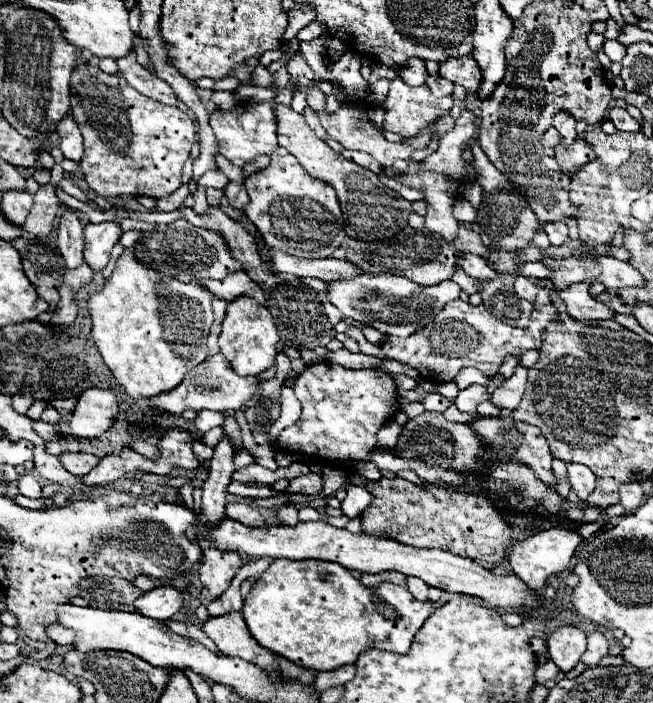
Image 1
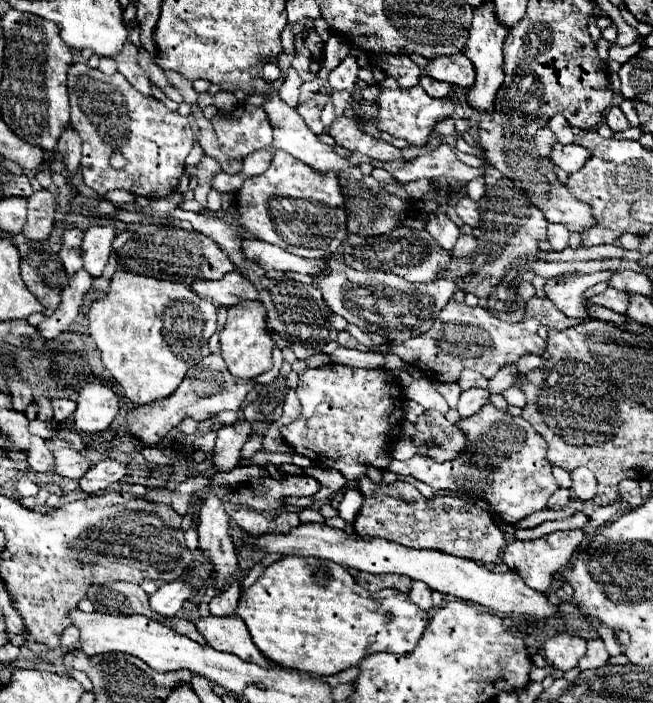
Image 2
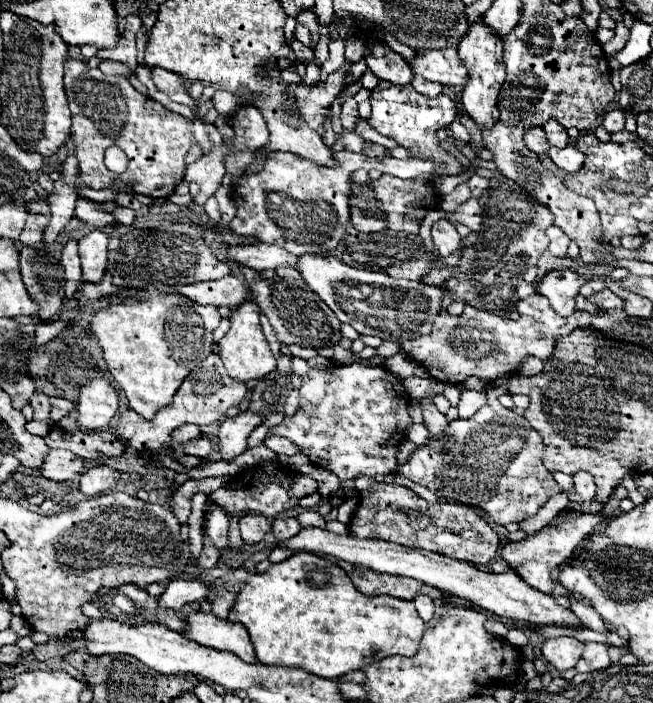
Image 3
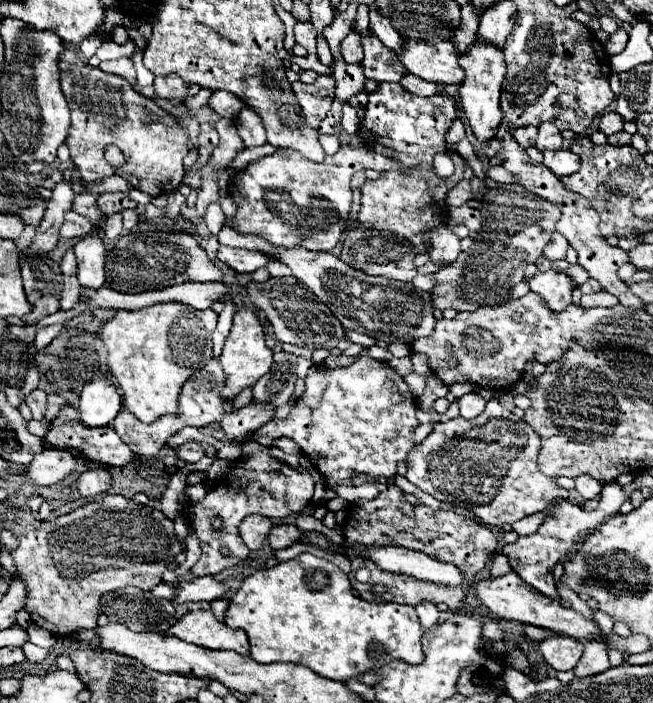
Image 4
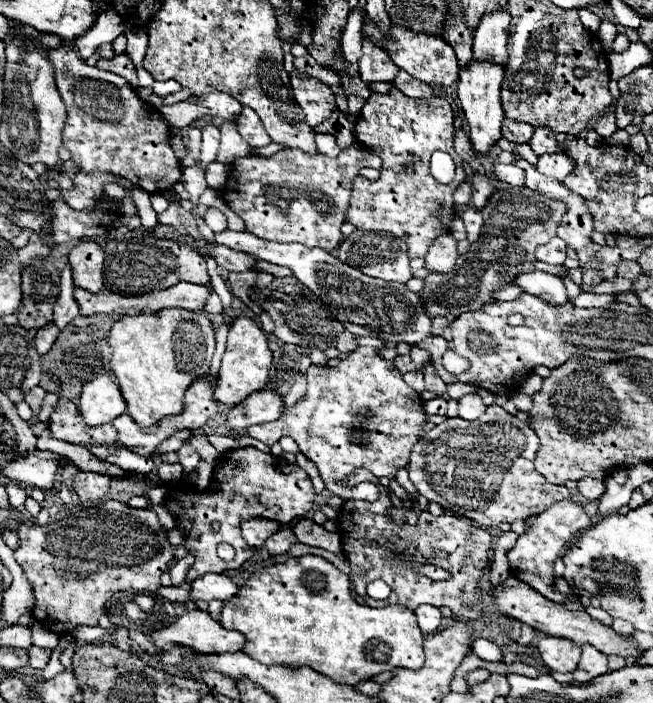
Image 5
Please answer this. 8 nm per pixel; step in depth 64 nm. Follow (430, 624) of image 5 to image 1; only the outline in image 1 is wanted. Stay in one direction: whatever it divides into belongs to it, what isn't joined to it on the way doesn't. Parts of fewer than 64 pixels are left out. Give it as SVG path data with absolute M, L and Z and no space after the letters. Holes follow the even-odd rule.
M408 578L408 592L420 600L420 602L426 602L428 600L428 586L424 580L420 578Z

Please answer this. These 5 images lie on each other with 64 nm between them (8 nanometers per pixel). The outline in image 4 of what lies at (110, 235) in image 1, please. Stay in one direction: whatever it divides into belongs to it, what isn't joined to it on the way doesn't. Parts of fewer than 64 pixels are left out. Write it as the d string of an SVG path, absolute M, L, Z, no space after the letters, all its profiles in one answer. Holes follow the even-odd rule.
M90 234L88 238L78 240L78 244L72 250L78 260L76 278L80 286L98 290L106 282L104 278L104 262L106 262L104 240L98 234Z

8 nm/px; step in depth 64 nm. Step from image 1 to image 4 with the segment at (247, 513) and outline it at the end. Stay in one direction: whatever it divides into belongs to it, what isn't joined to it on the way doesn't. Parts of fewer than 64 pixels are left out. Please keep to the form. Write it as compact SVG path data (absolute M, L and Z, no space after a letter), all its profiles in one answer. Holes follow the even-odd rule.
M248 516L240 522L240 536L250 550L258 550L276 522L264 516Z

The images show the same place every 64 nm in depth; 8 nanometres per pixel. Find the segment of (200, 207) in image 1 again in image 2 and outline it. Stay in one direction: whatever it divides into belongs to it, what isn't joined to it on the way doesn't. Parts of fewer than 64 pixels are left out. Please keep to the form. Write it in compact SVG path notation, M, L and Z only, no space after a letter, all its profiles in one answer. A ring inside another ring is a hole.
M204 156L196 166L188 166L186 168L188 176L190 178L196 178L198 180L198 188L194 190L194 198L200 202L200 204L206 204L206 196L208 192L212 190L212 178L222 172L218 160L210 158L210 156Z

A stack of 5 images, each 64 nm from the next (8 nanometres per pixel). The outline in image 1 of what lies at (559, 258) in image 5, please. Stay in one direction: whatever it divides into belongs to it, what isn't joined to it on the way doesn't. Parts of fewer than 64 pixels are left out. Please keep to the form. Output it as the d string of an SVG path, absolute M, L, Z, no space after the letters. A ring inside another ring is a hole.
M550 222L544 226L552 246L562 246L568 240L568 226L564 222Z

